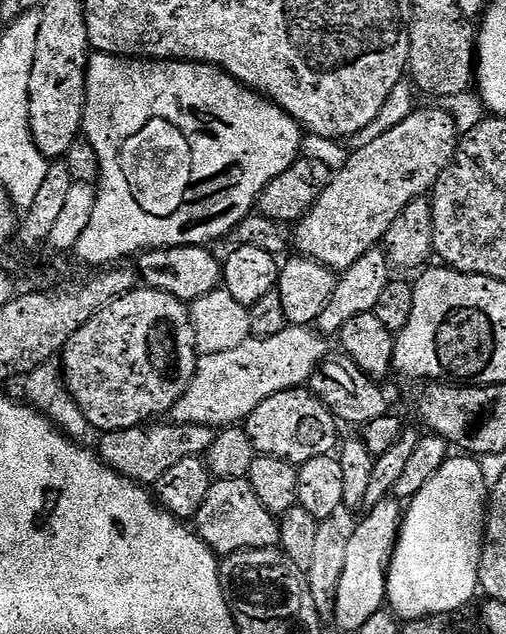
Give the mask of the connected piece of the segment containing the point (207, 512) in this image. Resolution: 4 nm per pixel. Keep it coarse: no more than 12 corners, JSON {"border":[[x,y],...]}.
{"border":[[216,479],[194,530],[217,556],[258,546],[247,479]]}

